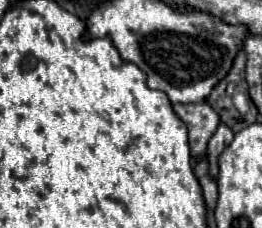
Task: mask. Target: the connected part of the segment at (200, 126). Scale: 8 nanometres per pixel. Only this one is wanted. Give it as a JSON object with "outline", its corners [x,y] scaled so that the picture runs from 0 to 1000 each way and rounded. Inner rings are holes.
{"outline":[[[782,443],[744,452],[744,461],[660,461],[660,487],[721,566],[721,627],[729,627],[737,697],[782,689],[790,627],[844,539],[836,504]]]}

